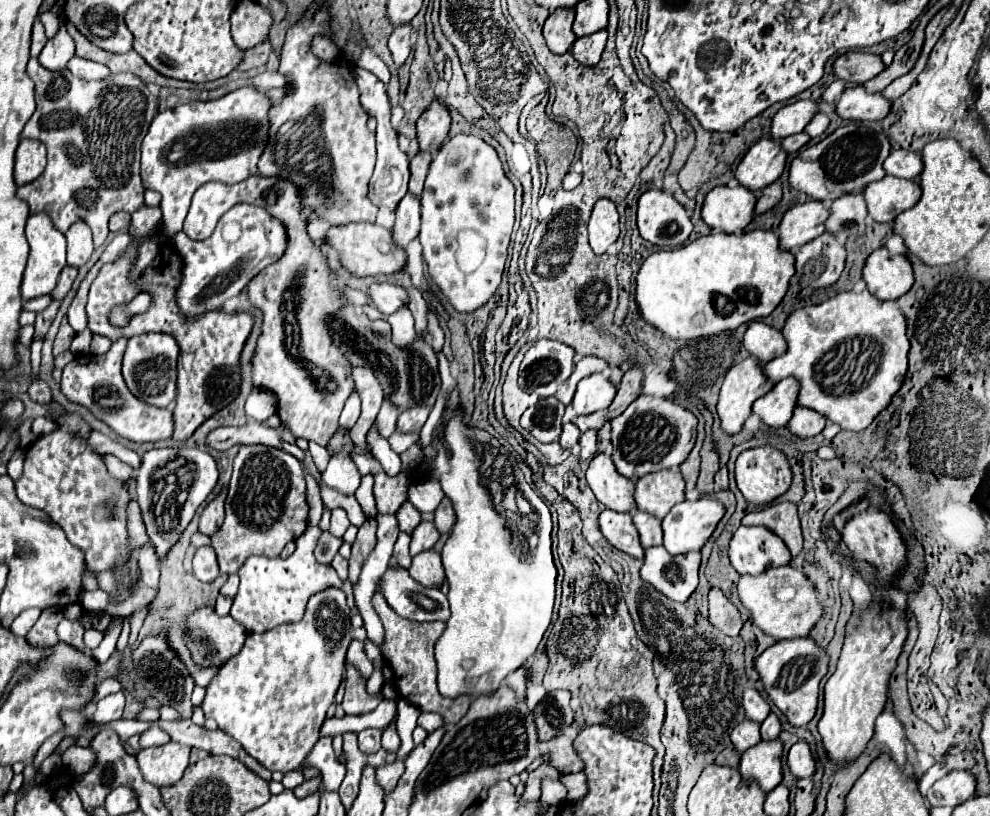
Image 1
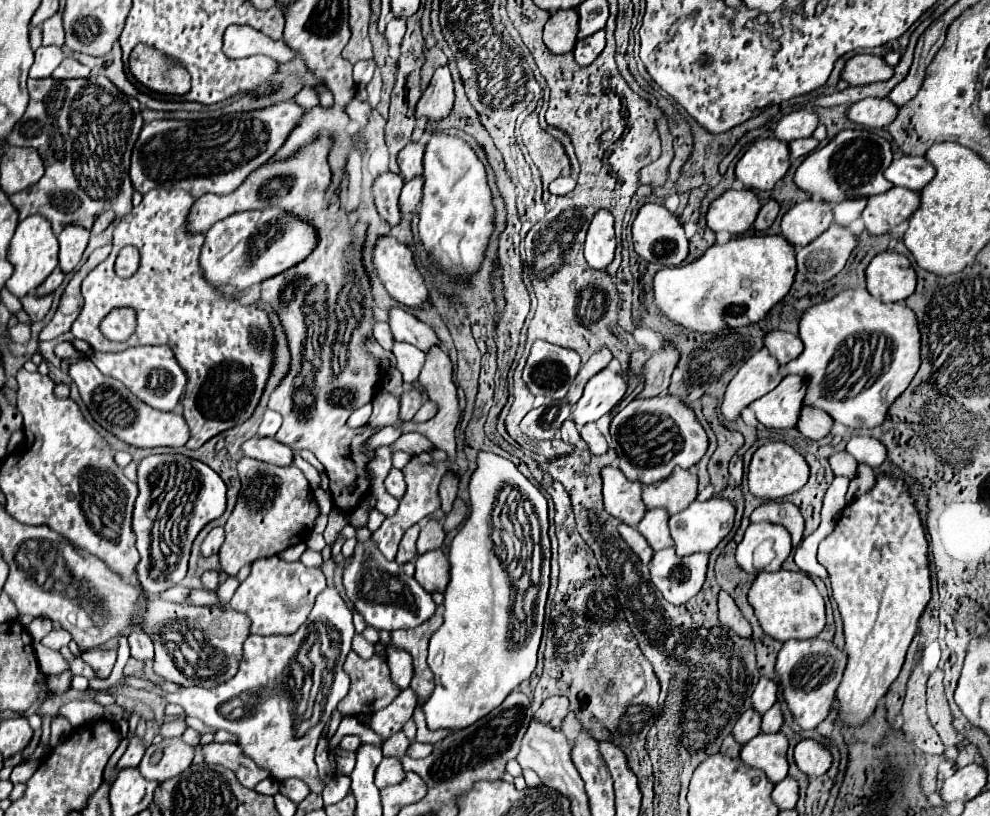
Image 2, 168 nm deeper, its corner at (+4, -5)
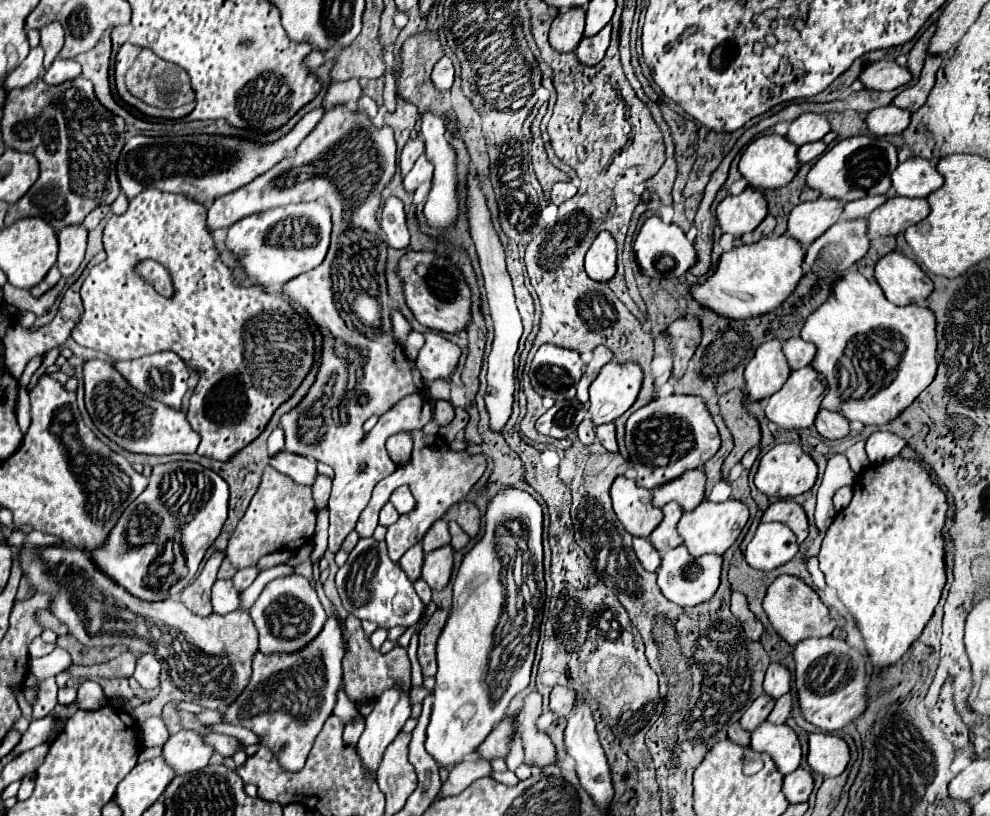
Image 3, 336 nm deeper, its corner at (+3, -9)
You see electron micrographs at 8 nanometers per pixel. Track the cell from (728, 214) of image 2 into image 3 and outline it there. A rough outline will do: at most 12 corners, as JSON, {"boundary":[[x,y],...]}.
{"boundary":[[759,189],[725,197],[717,207],[723,233],[751,233],[767,215]]}

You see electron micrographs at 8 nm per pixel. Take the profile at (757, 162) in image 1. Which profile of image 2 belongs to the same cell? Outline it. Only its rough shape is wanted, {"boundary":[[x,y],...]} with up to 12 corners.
{"boundary":[[756,139],[736,163],[746,189],[766,191],[790,169],[788,143]]}

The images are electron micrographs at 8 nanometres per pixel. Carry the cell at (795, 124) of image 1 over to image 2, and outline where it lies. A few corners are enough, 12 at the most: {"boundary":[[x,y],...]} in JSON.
{"boundary":[[810,109],[784,115],[774,137],[790,143],[810,137],[818,115]]}

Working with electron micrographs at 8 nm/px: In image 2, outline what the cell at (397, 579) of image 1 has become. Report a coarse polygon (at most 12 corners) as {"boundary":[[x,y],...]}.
{"boundary":[[372,537],[356,545],[342,583],[376,629],[416,627],[430,593]]}

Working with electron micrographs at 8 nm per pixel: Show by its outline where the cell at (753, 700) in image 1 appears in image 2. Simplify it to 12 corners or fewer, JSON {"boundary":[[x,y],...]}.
{"boundary":[[762,677],[752,695],[758,713],[776,703],[776,681]]}

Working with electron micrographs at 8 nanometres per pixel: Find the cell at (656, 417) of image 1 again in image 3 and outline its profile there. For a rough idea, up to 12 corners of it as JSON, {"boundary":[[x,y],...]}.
{"boundary":[[657,397],[625,423],[637,485],[705,465],[719,433],[701,397]]}

